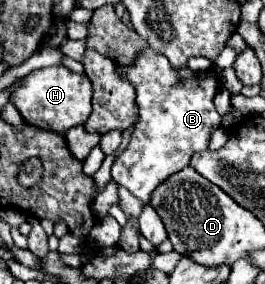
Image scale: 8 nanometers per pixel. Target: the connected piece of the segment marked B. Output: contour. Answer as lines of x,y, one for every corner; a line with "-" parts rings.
145,49
131,65
117,65
119,77
127,79
137,93
139,119
133,125
131,141
113,163
113,181
127,187
137,199
149,203
151,193
173,173
185,169
193,153
205,151
211,133
221,125
221,115
215,111
213,97
221,83
211,77
211,71
191,71
187,67
175,69
167,57

